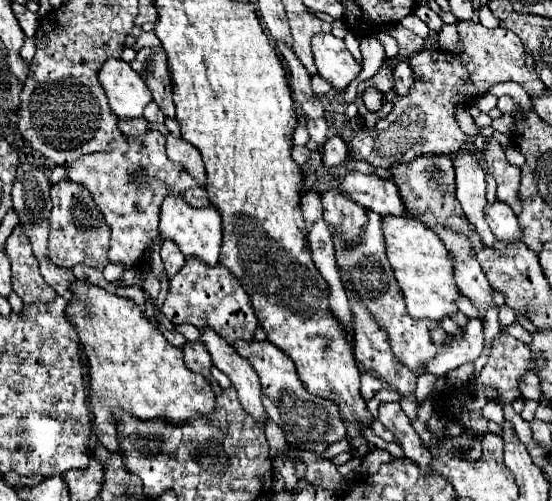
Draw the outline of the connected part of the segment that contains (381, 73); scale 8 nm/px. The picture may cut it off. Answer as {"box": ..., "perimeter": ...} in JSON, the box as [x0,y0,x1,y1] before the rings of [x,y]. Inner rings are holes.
{"box":[366,58,394,92],"perimeter":[[[384,58],[384,64],[380,66],[380,70],[366,82],[368,86],[376,86],[384,92],[390,92],[394,88],[394,80],[392,80],[392,58]]]}

